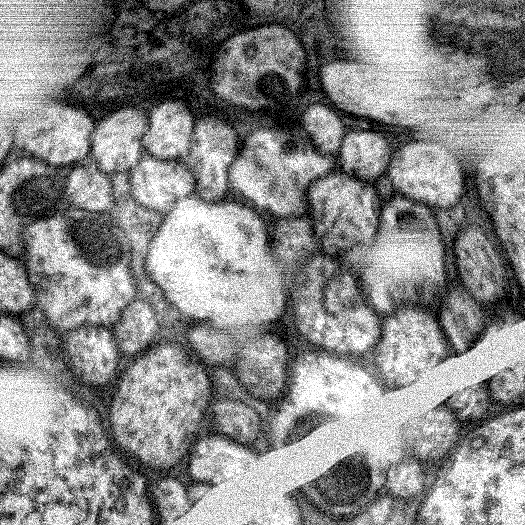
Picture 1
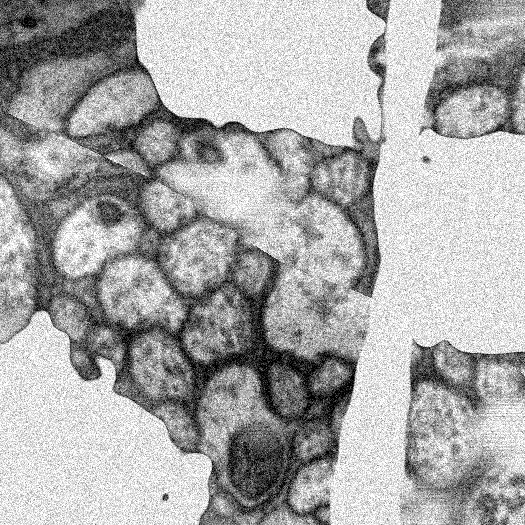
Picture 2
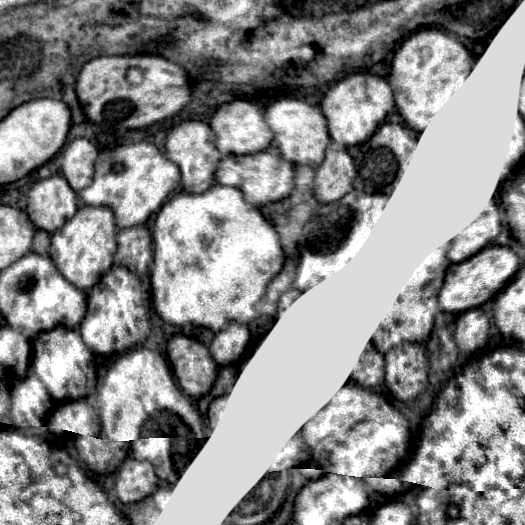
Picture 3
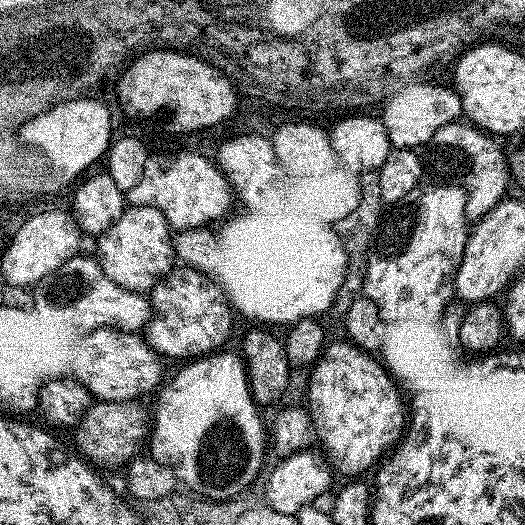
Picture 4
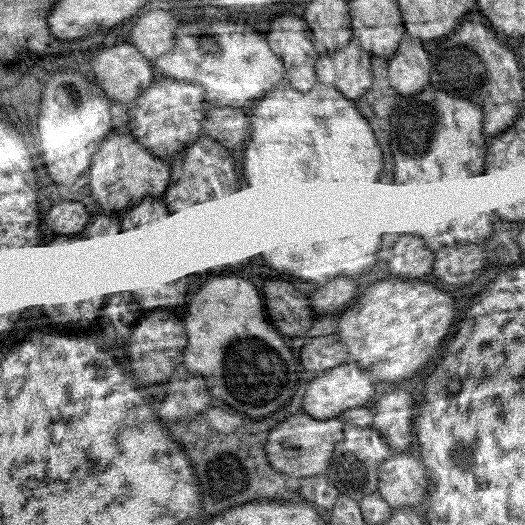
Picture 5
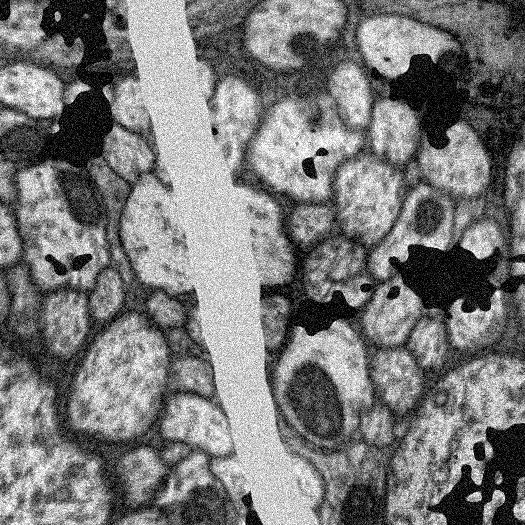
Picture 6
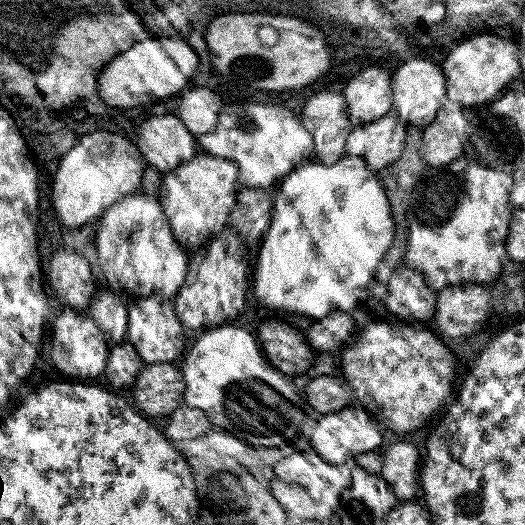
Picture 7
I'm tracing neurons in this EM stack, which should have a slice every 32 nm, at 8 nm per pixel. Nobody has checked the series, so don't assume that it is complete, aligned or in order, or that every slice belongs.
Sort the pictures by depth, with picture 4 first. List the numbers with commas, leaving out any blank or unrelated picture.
4, 6, 1, 3, 7, 5, 2

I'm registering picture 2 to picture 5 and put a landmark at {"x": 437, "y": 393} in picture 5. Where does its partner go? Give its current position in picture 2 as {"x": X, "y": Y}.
{"x": 472, "y": 508}

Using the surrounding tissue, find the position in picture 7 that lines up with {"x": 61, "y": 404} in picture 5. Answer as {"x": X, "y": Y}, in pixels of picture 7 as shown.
{"x": 86, "y": 431}

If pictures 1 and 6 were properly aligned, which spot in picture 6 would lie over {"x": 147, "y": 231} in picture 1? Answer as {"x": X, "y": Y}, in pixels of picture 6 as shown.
{"x": 118, "y": 197}

